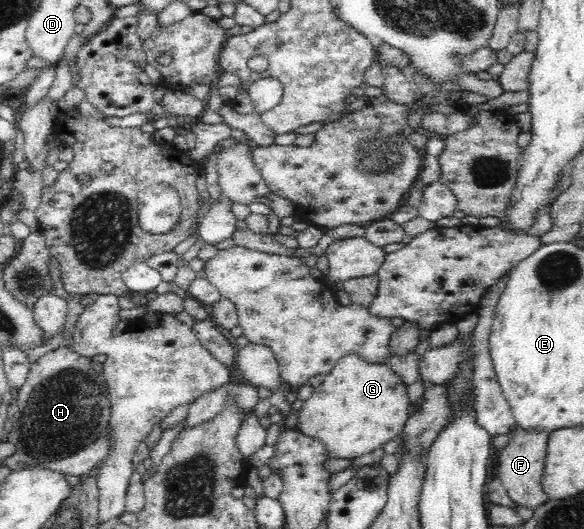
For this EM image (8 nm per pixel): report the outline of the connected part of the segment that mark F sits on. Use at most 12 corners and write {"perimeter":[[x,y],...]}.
{"perimeter":[[514,428],[498,452],[508,496],[536,509],[549,499],[542,476],[544,428]]}

